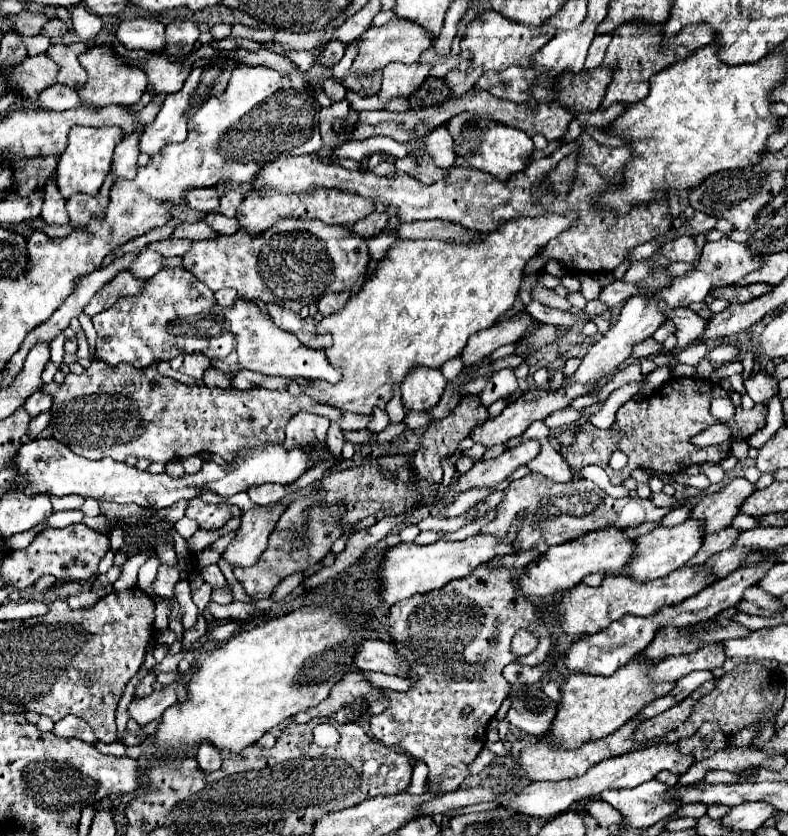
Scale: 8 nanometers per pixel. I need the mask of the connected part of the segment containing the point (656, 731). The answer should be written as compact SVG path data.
M715 679L703 683L703 685L701 685L699 689L695 689L687 699L683 699L679 705L671 707L669 711L665 711L665 713L661 713L661 715L657 715L657 717L653 717L653 719L641 723L641 725L637 727L637 731L635 731L635 741L639 741L639 743L641 743L641 741L653 741L655 737L663 737L665 733L677 729L677 727L691 715L695 701L699 701L703 695L711 693L713 689L715 689Z

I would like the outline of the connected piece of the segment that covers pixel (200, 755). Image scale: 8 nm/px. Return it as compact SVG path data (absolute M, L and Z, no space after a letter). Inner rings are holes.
M203 743L197 749L197 765L201 767L201 771L217 771L221 767L221 753L217 747L213 747L211 743Z

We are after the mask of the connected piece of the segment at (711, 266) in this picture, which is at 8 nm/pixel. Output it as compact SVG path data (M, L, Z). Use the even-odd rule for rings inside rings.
M725 237L721 241L707 241L705 247L703 247L701 261L699 261L697 269L687 273L685 277L681 277L677 281L671 281L667 287L661 287L655 293L655 297L665 299L671 307L687 307L689 303L703 301L709 295L709 291L715 289L715 287L739 283L747 273L751 273L751 271L761 267L761 259L763 259L763 255L753 253L747 243L735 243L729 237Z

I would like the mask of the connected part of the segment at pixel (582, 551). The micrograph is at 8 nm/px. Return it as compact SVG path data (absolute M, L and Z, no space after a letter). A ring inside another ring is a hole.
M619 529L593 531L575 541L567 541L567 543L549 547L537 561L533 561L533 565L527 565L525 573L521 573L517 577L517 583L519 583L521 591L529 597L547 597L557 591L571 589L573 585L581 583L581 579L589 573L605 571L609 575L611 573L619 575L621 567L625 567L629 557L633 557L633 547L635 547L635 543Z

